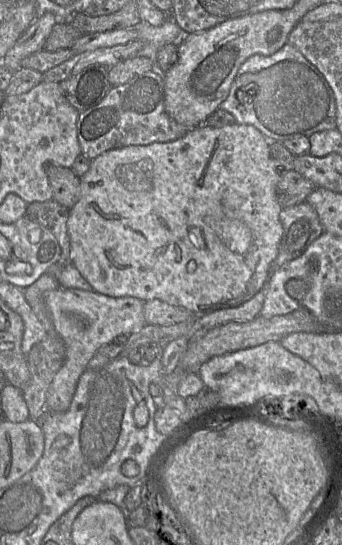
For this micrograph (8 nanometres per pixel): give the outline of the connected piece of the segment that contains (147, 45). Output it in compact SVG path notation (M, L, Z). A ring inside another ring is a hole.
M170 16L160 26L153 26L142 20L135 27L138 32L138 39L144 42L142 50L137 56L147 57L156 64L158 50L167 44L179 45L186 33Z

